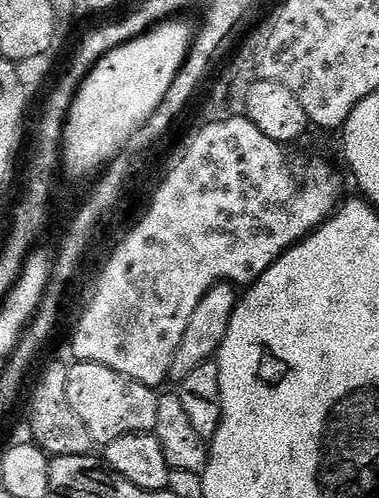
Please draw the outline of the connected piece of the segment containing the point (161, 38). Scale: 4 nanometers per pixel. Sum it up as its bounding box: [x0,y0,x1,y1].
[60,20,195,178]

